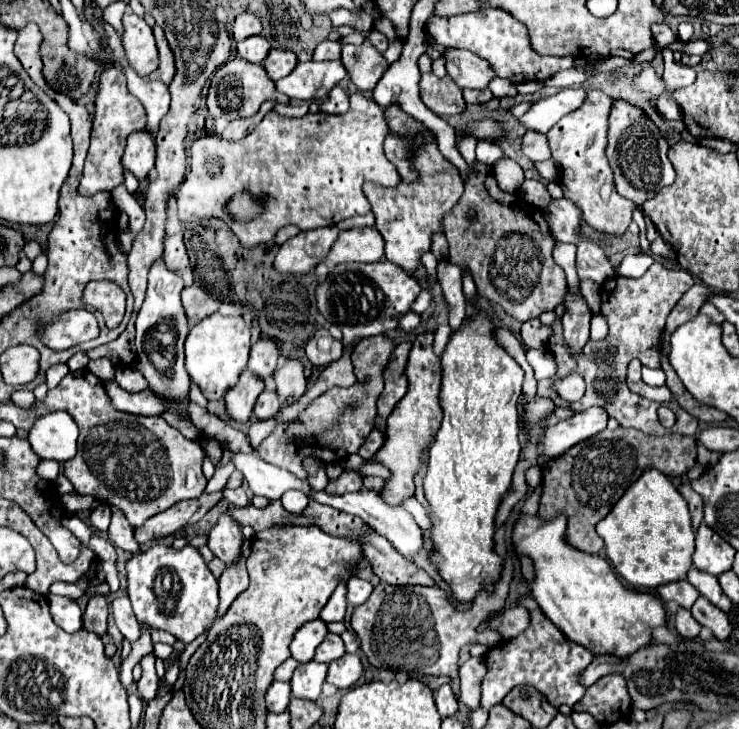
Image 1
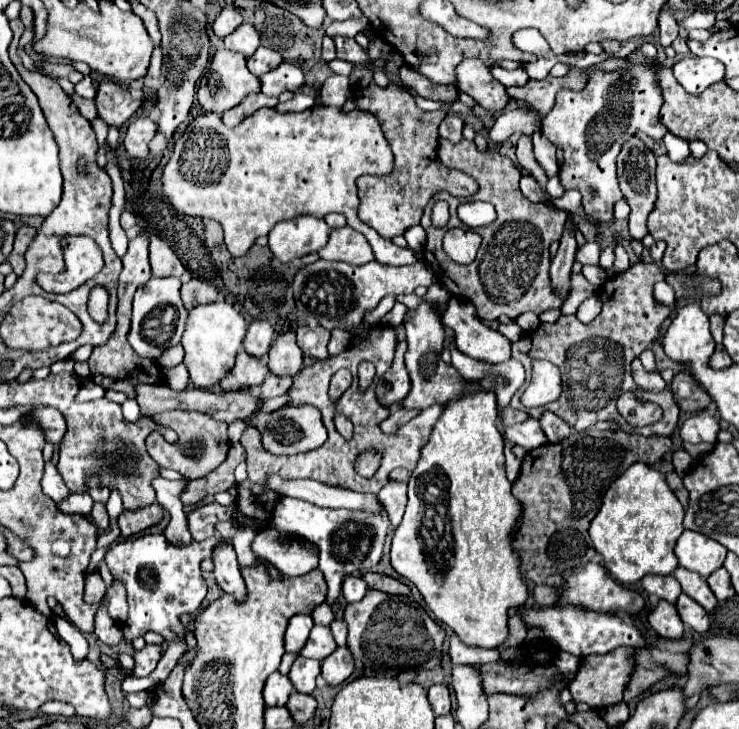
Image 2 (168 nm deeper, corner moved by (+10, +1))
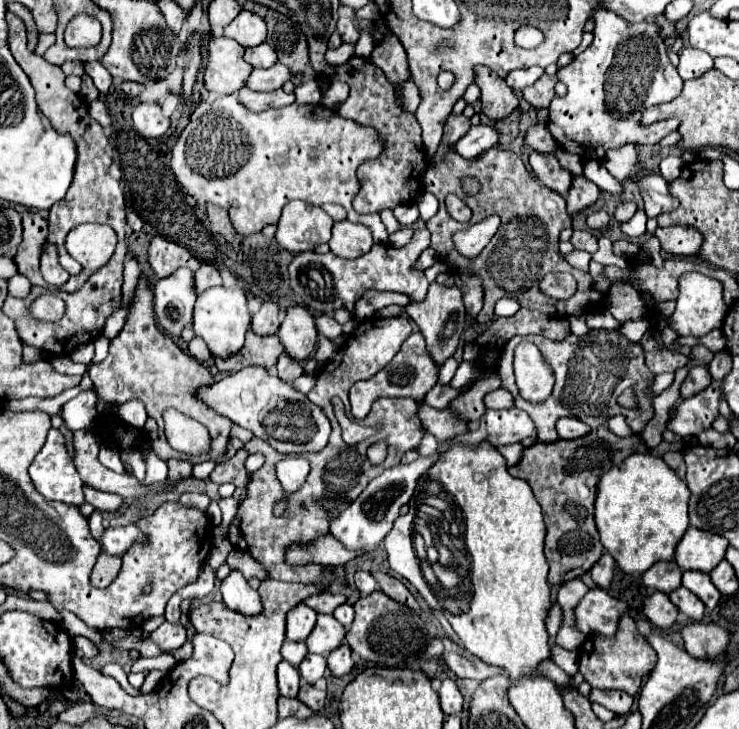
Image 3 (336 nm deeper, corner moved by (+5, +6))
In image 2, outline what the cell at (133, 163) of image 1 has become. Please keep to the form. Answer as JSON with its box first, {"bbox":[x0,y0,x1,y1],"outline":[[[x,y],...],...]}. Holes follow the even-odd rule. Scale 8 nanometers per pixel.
{"bbox":[123,116,157,158],"outline":[[[137,116],[131,120],[127,128],[127,136],[123,140],[125,150],[131,158],[147,158],[149,156],[149,142],[157,132],[157,124],[149,116]]]}

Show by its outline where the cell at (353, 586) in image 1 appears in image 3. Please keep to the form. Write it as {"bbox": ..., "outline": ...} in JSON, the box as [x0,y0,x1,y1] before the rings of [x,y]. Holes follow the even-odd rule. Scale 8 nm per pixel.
{"bbox":[354,571,376,595],"outline":[[[356,571],[354,583],[356,583],[356,587],[358,587],[358,591],[362,595],[368,595],[368,593],[372,593],[376,589],[376,581],[368,571]]]}

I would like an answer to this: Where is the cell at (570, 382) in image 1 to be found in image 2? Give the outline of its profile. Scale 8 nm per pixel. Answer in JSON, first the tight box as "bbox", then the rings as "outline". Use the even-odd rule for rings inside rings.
{"bbox":[521,360,561,410],"outline":[[[535,360],[531,368],[531,382],[527,390],[521,394],[521,404],[527,410],[555,402],[561,394],[561,374],[557,366],[553,366],[547,360]]]}

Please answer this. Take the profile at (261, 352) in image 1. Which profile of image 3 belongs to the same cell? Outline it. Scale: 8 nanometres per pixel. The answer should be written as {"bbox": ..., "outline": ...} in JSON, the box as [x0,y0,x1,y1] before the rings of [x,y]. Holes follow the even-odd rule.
{"bbox":[252,303,280,335],"outline":[[[262,303],[260,311],[252,315],[252,331],[256,335],[276,335],[280,325],[280,311],[274,303]]]}

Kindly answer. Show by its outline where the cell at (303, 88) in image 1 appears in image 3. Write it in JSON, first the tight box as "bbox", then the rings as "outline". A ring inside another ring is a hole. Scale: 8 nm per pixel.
{"bbox":[246,63,292,91],"outline":[[[276,63],[270,69],[254,69],[246,87],[252,91],[274,91],[292,79],[292,69],[288,65]]]}

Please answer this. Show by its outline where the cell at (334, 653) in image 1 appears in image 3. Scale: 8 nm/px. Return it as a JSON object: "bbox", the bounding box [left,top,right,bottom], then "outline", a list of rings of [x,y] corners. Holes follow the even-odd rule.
{"bbox":[306,615,346,657],"outline":[[[318,615],[318,623],[314,631],[306,639],[308,653],[318,653],[322,657],[328,657],[328,653],[342,643],[344,635],[346,629],[332,615]]]}

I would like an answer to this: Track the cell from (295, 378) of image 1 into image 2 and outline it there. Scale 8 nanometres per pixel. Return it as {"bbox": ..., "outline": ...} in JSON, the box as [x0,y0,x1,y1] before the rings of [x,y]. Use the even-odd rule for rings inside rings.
{"bbox":[269,332,303,376],"outline":[[[283,332],[273,340],[273,346],[269,350],[269,368],[275,376],[295,376],[303,366],[303,354],[297,346],[295,332]]]}

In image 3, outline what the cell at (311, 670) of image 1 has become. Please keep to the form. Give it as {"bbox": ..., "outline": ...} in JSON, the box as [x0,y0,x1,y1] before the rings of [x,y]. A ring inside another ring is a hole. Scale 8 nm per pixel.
{"bbox":[298,655,326,685],"outline":[[[306,655],[304,661],[298,667],[302,679],[310,685],[314,685],[326,671],[326,659],[322,655]]]}

